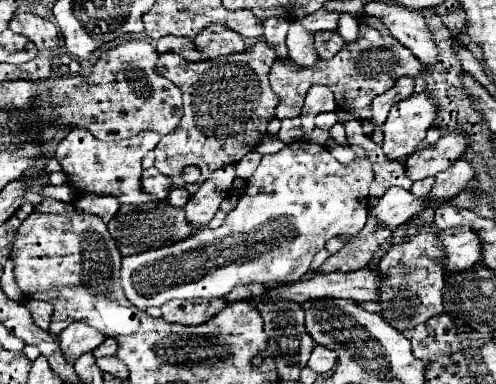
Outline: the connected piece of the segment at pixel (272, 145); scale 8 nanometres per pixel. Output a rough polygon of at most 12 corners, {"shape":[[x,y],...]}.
{"shape":[[265,134],[255,146],[259,154],[273,154],[285,146],[277,136]]}

